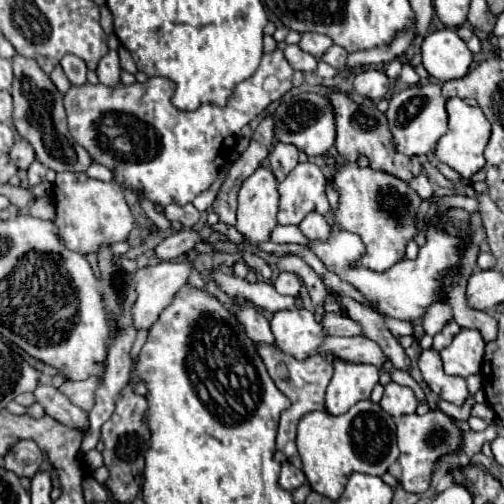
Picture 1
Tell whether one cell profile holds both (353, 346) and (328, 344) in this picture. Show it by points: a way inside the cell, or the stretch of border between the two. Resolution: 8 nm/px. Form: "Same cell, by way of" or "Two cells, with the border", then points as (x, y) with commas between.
Same cell, by way of (353, 344)

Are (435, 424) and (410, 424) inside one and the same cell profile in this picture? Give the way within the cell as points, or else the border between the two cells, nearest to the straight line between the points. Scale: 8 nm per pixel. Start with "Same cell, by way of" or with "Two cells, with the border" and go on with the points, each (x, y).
Same cell, by way of (422, 424)

